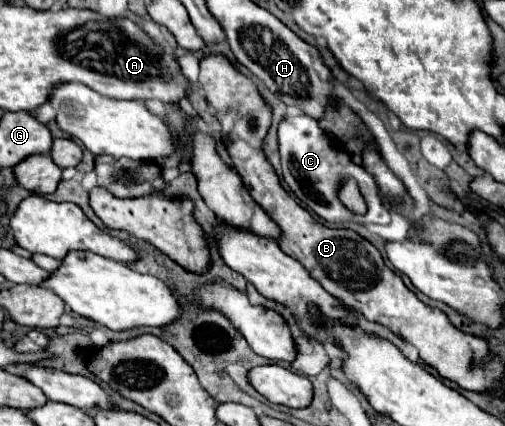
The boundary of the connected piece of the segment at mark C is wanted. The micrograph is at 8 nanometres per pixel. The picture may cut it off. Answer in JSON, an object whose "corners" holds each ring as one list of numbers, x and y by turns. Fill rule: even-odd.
{"corners":[[297,114,297,116,285,116,279,124,279,154,281,154,281,166,283,166,283,180,287,182,287,186,293,190,293,194,307,206,311,208,319,218,327,220,327,222,357,222,357,224,389,224,389,208,383,204,381,200,381,194,379,194,379,188,373,180,371,174,367,174,361,166,355,166,355,162,351,162,351,156,343,150,339,150,331,138,319,128,317,120,309,118,309,116,303,116,303,114],[347,178,353,178,365,198,365,204,367,204,367,212,365,214,355,214,351,210,347,210,347,206,343,206,339,202,339,186,347,180]]}

